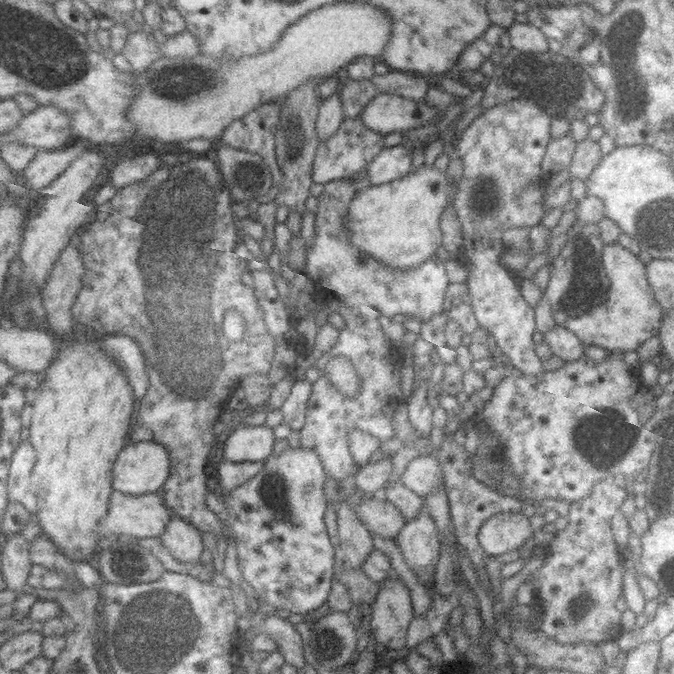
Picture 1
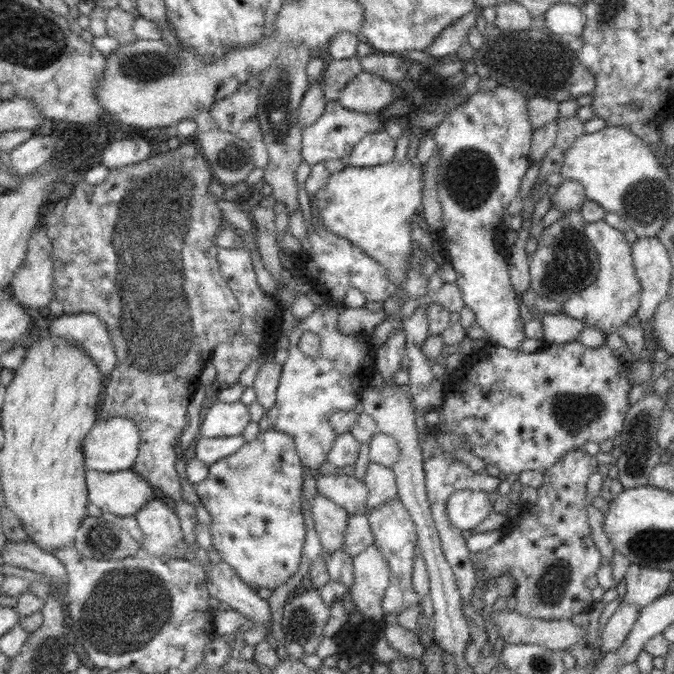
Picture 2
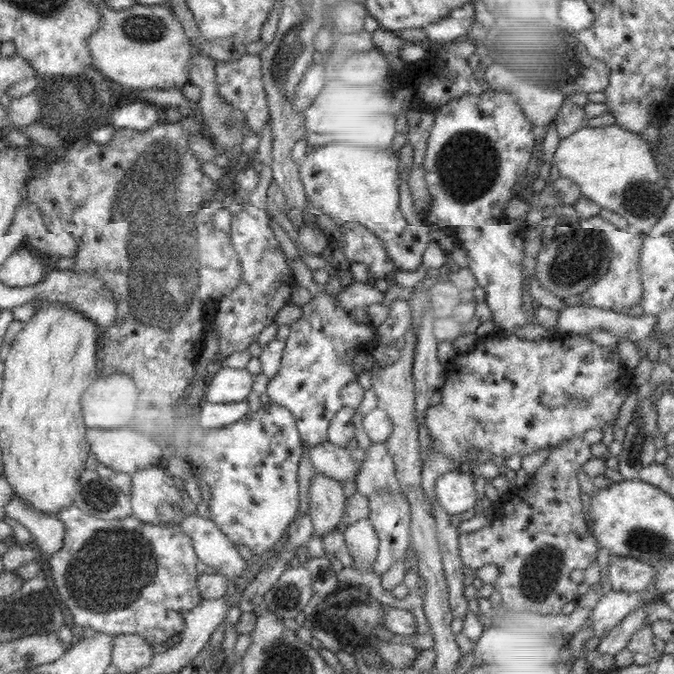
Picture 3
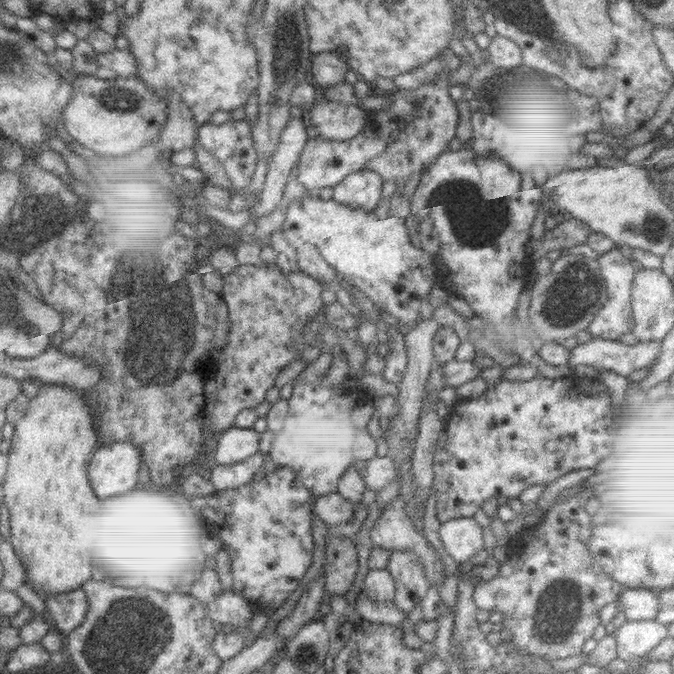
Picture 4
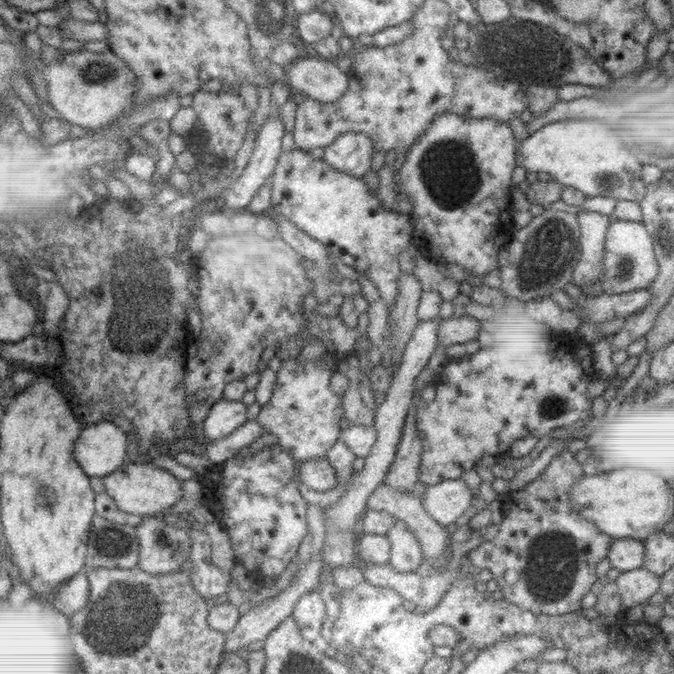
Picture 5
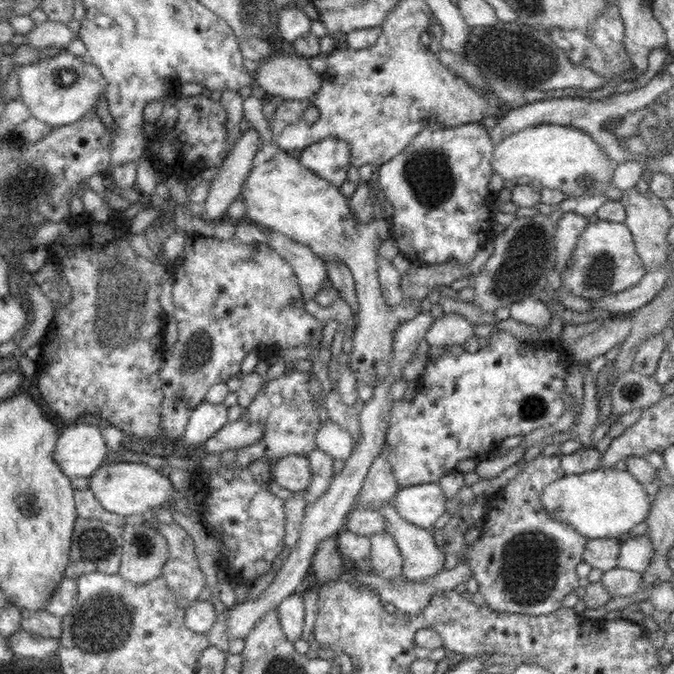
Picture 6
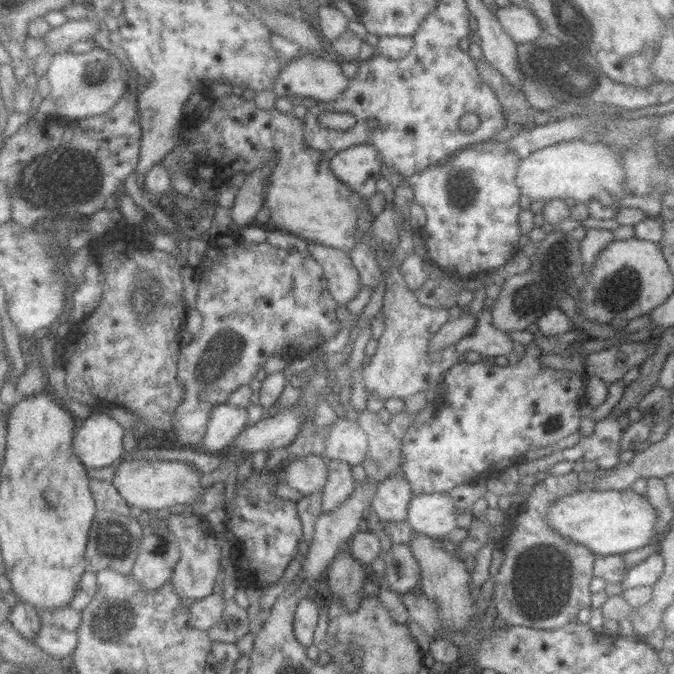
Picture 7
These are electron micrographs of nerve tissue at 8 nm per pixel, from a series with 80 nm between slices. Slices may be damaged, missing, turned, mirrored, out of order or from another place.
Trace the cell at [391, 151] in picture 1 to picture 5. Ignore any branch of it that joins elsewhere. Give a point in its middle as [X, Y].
[352, 154]

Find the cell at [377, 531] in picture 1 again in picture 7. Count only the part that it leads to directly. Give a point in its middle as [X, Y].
[307, 475]

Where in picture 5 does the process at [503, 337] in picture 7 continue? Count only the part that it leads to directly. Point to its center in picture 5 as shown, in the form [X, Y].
[452, 330]

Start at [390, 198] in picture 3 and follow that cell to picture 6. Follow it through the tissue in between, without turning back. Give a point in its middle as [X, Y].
[281, 195]

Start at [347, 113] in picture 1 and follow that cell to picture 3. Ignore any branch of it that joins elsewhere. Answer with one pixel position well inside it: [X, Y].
[361, 40]

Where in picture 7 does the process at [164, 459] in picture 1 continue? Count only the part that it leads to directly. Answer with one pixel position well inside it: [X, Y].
[100, 443]

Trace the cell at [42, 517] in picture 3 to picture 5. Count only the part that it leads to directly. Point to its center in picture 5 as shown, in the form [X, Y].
[74, 597]

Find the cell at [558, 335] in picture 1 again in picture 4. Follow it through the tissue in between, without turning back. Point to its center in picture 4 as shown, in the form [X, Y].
[603, 355]

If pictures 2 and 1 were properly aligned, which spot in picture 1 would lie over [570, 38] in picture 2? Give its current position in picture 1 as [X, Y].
[585, 58]

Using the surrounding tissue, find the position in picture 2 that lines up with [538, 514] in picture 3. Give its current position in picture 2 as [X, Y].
[544, 525]

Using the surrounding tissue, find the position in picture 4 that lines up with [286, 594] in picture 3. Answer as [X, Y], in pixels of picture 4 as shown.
[306, 649]

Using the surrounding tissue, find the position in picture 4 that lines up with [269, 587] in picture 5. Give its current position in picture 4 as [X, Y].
[273, 616]

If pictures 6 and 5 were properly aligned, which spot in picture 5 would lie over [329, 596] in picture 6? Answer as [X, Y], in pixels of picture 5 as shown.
[348, 594]

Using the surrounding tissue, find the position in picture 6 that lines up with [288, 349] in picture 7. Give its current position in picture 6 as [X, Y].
[263, 347]

